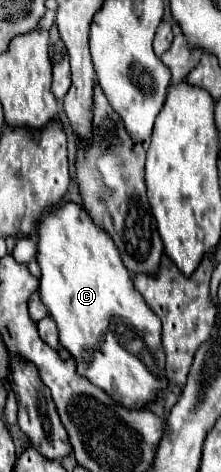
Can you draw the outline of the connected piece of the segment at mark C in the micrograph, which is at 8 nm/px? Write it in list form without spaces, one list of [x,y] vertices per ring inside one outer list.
[[[63,203],[59,209],[43,215],[37,231],[37,247],[37,263],[41,267],[39,293],[49,315],[57,323],[59,343],[77,361],[79,375],[87,377],[95,387],[107,391],[115,403],[129,409],[141,409],[153,403],[169,389],[161,345],[161,323],[159,317],[147,307],[143,297],[135,291],[131,273],[123,267],[115,243],[111,243],[109,235],[91,221],[81,205]]]

